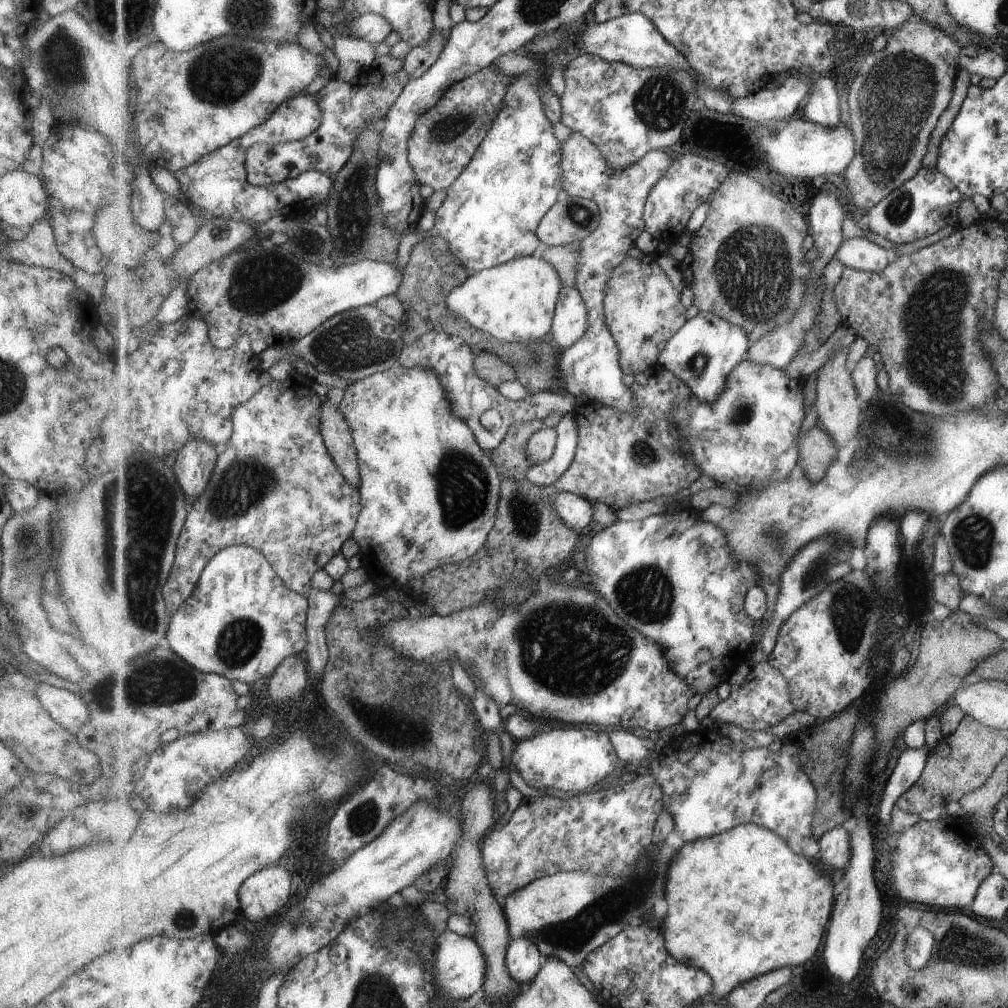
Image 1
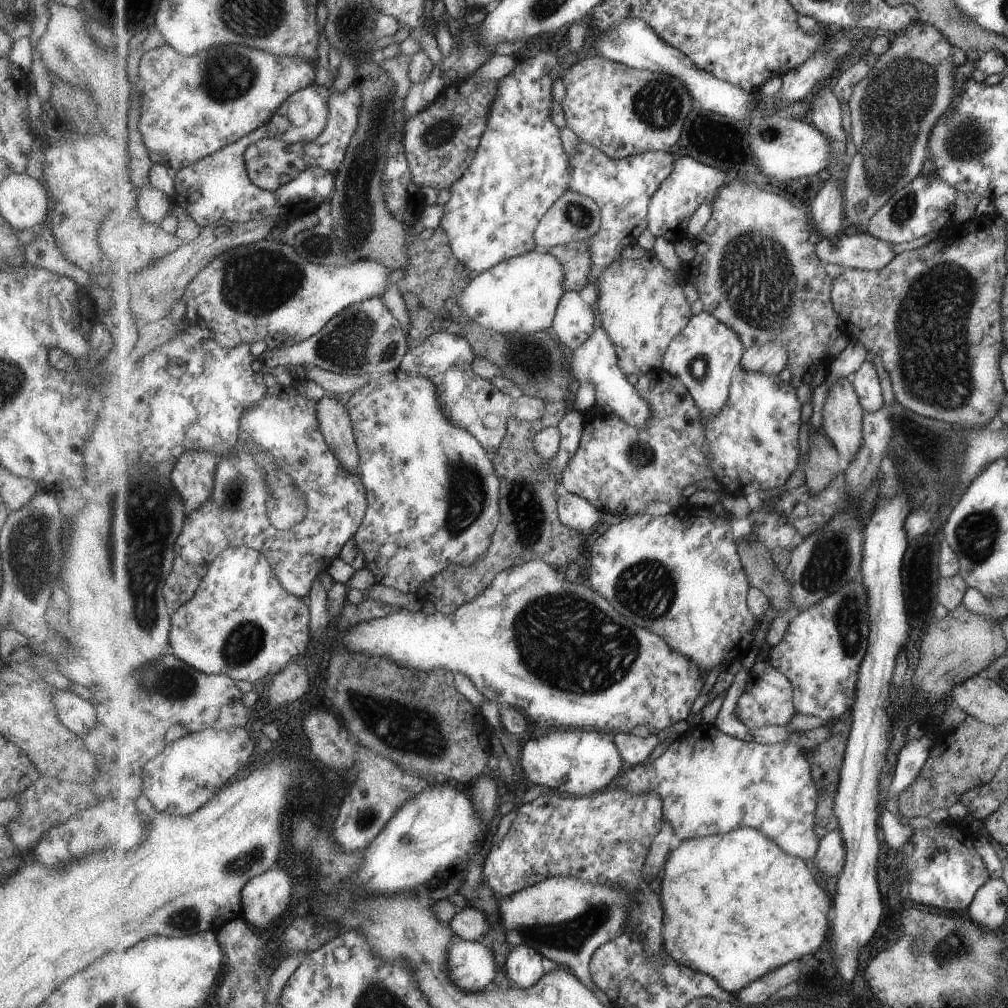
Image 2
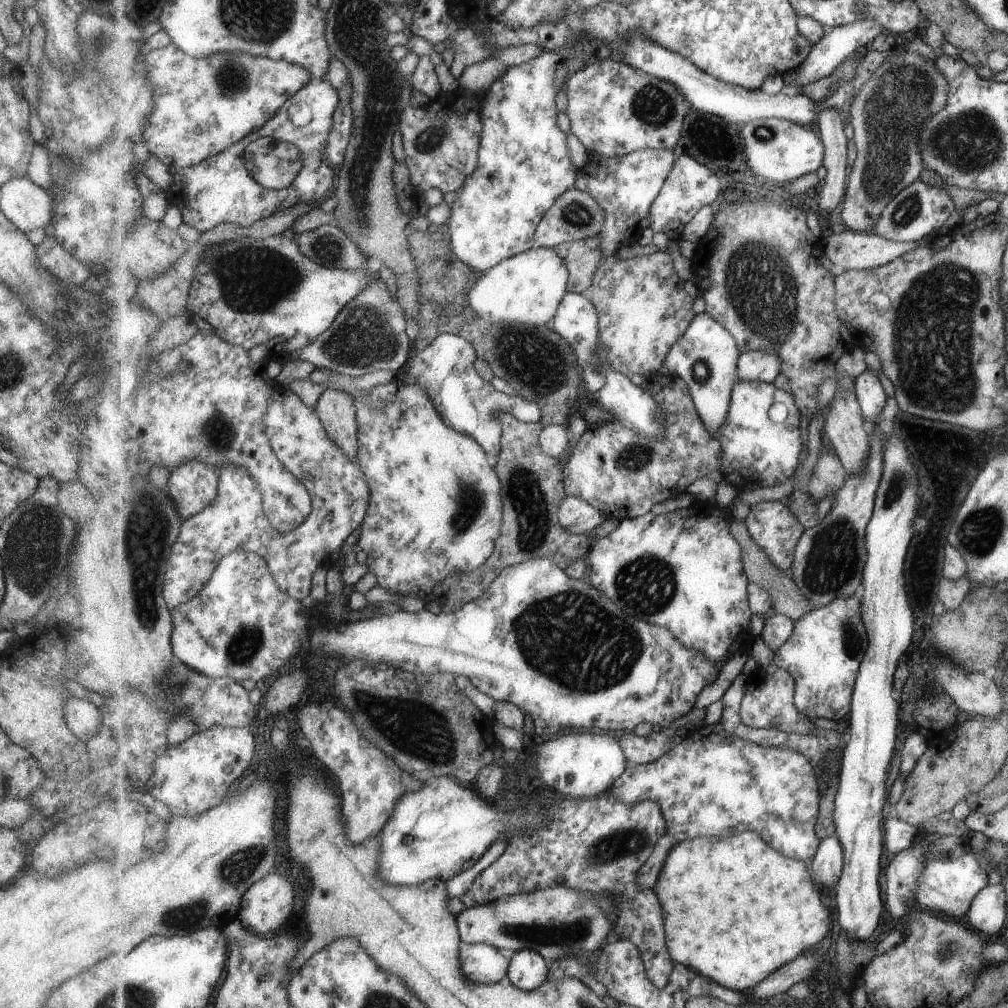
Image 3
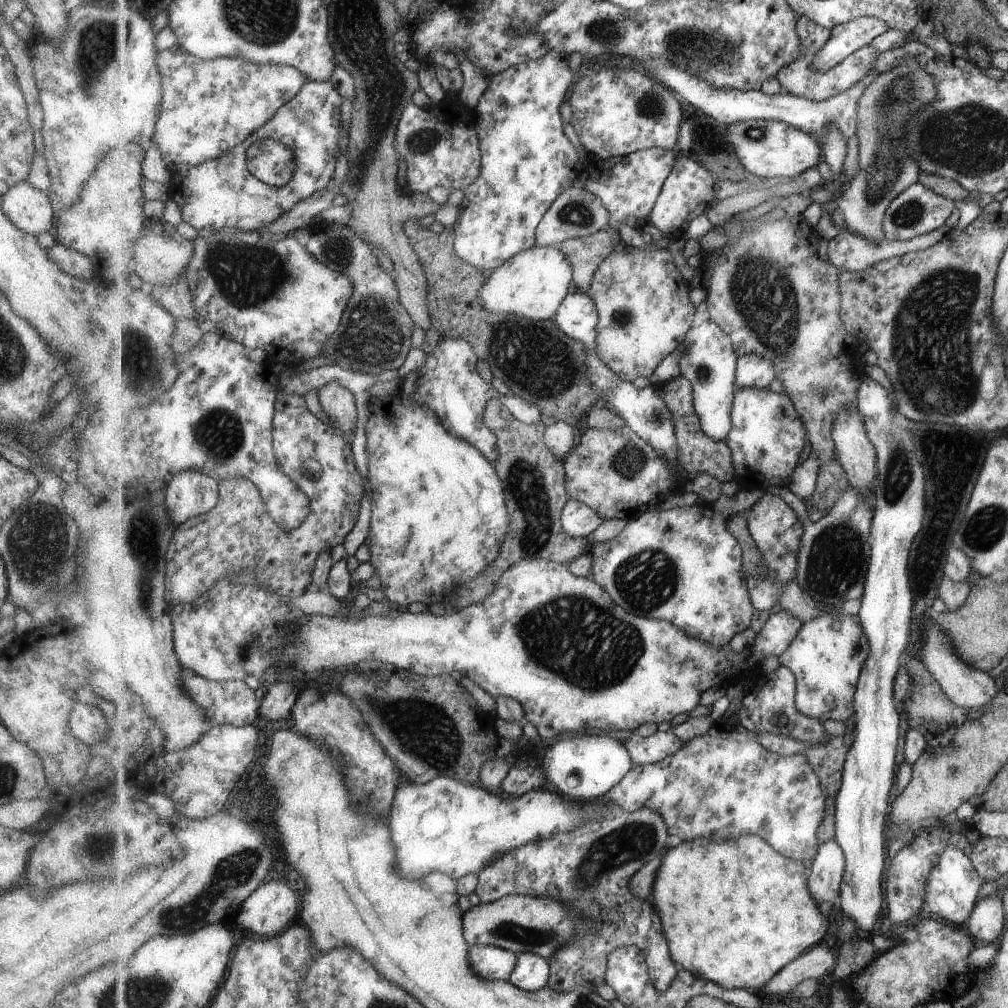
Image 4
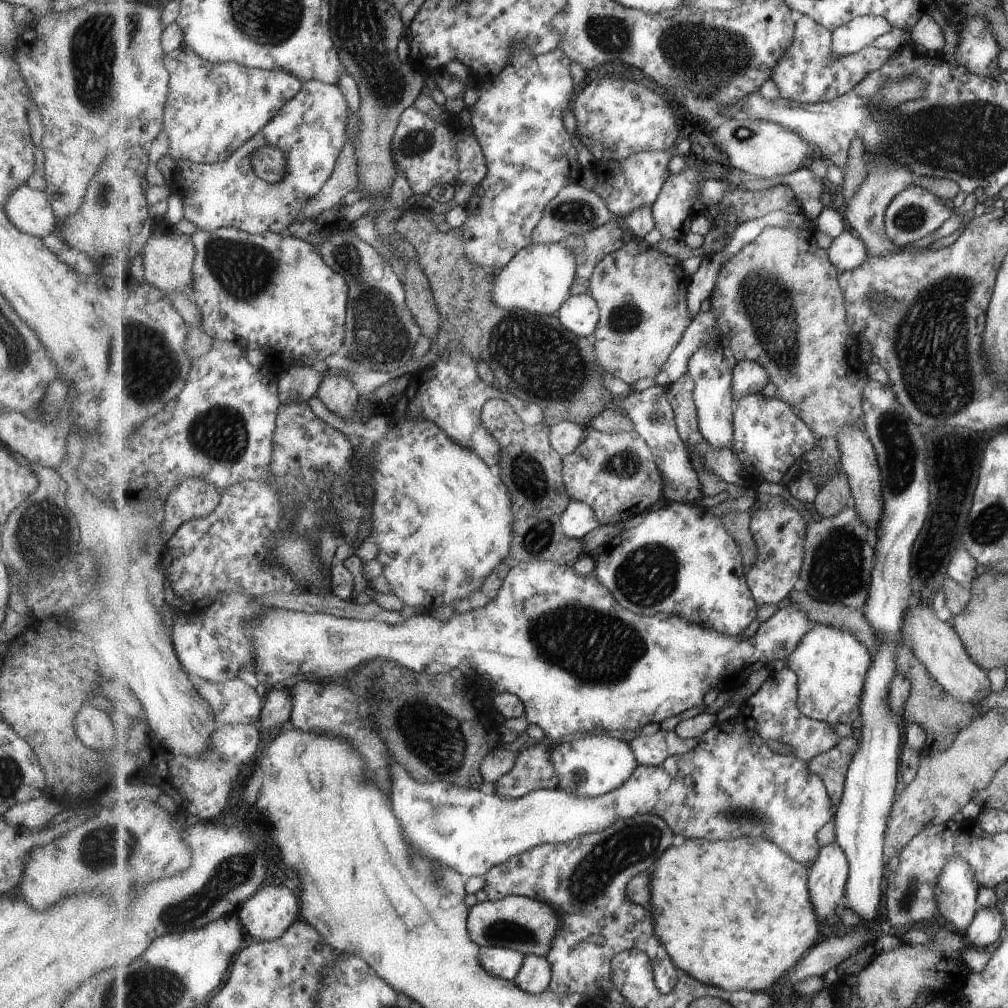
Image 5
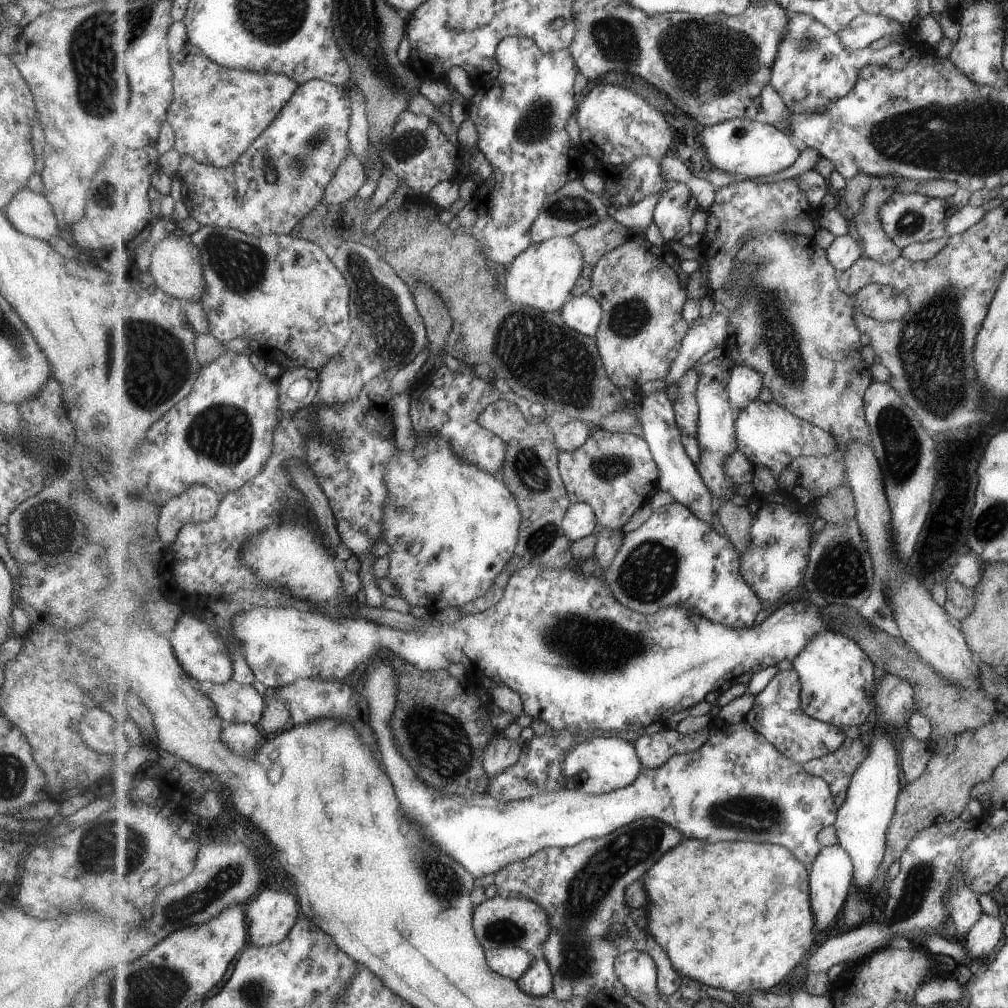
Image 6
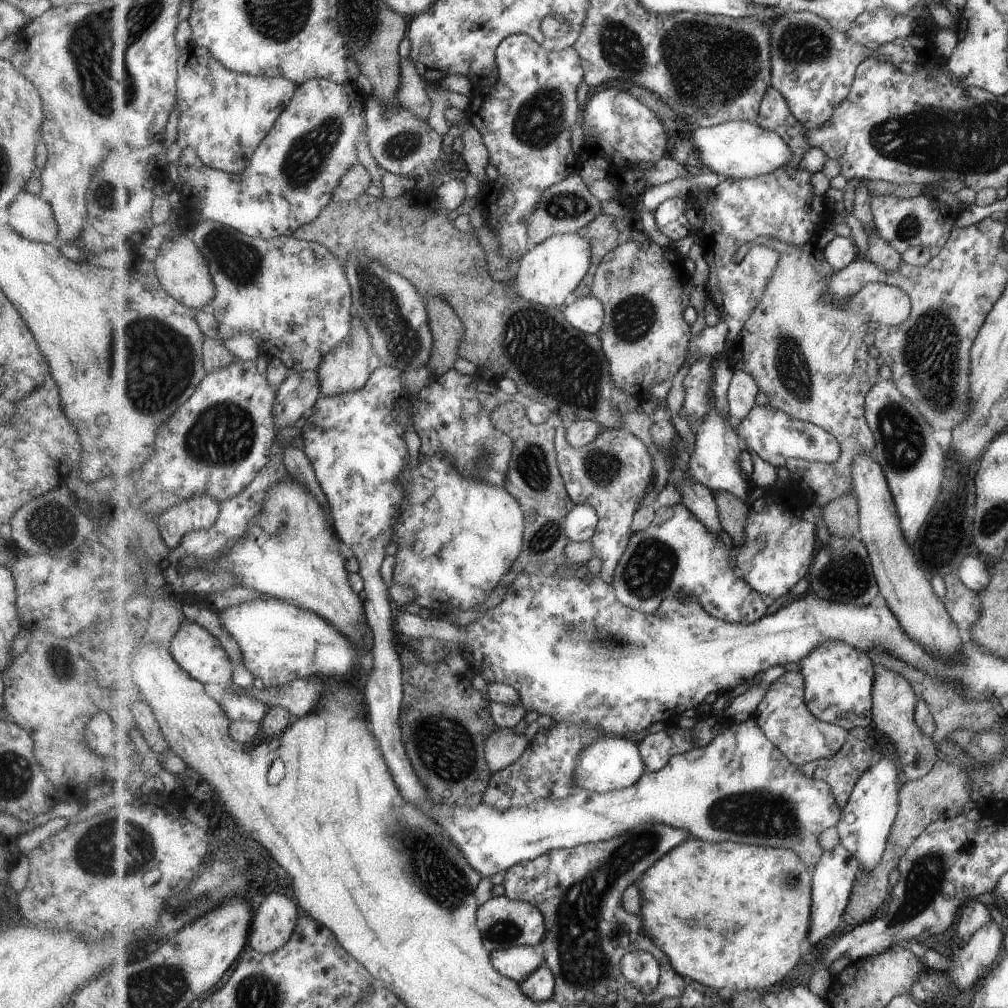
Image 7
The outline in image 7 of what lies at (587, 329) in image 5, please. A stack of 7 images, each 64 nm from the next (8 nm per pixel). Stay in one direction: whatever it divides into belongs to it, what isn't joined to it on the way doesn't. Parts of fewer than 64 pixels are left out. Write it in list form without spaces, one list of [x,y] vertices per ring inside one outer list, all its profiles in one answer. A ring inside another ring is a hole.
[[[592,294],[585,298],[578,297],[574,303],[565,307],[564,313],[574,327],[588,335],[597,335],[604,328],[604,304]]]

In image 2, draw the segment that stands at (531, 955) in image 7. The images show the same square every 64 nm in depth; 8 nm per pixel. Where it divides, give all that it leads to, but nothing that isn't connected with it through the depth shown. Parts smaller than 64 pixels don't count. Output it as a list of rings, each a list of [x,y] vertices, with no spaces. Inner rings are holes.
[[[454,935],[448,963],[454,981],[465,990],[482,991],[496,983],[500,964],[486,942],[466,941]]]

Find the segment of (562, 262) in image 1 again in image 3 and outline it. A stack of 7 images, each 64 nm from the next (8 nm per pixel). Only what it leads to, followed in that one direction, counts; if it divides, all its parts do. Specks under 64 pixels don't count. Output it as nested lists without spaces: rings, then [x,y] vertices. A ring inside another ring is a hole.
[[[594,236],[585,240],[578,240],[560,244],[555,248],[559,254],[565,259],[566,265],[570,272],[569,293],[585,292],[589,286],[592,286],[592,280],[598,271],[600,264],[604,260],[604,252],[602,249],[602,236]]]

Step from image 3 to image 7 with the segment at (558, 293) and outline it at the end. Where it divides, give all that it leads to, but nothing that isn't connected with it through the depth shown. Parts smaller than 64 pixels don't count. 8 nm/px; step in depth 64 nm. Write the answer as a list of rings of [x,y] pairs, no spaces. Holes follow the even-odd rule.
[[[580,231],[558,234],[525,253],[517,262],[517,276],[513,286],[529,302],[546,307],[563,306],[569,294],[575,294],[592,268],[592,242]]]

